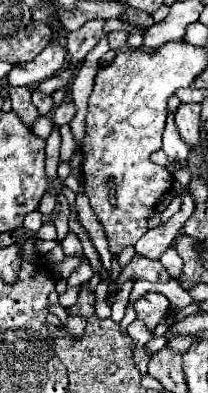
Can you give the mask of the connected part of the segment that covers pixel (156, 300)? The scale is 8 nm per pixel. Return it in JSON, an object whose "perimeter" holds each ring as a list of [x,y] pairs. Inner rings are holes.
{"perimeter":[[[145,293],[141,299],[135,301],[137,319],[141,319],[149,331],[157,327],[157,323],[167,315],[169,301],[161,293]]]}

